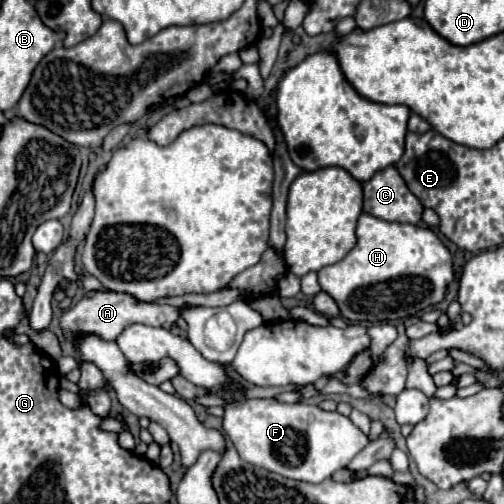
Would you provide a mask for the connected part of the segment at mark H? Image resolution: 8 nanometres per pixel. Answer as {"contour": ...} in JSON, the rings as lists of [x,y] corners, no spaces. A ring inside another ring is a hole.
{"contour":[[[362,213],[356,237],[356,247],[342,261],[318,271],[322,291],[336,299],[344,319],[352,323],[408,319],[408,315],[444,301],[448,285],[454,281],[454,263],[452,253],[430,227],[384,221]]]}

